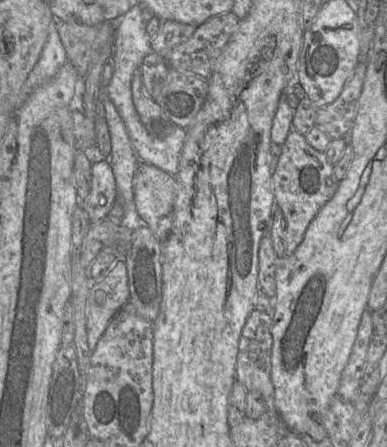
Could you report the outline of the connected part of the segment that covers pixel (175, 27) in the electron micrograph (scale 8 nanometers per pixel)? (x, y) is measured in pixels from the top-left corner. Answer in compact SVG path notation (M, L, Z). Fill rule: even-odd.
M160 19L156 35L151 39L152 51L165 59L176 46L189 40L198 26Z

